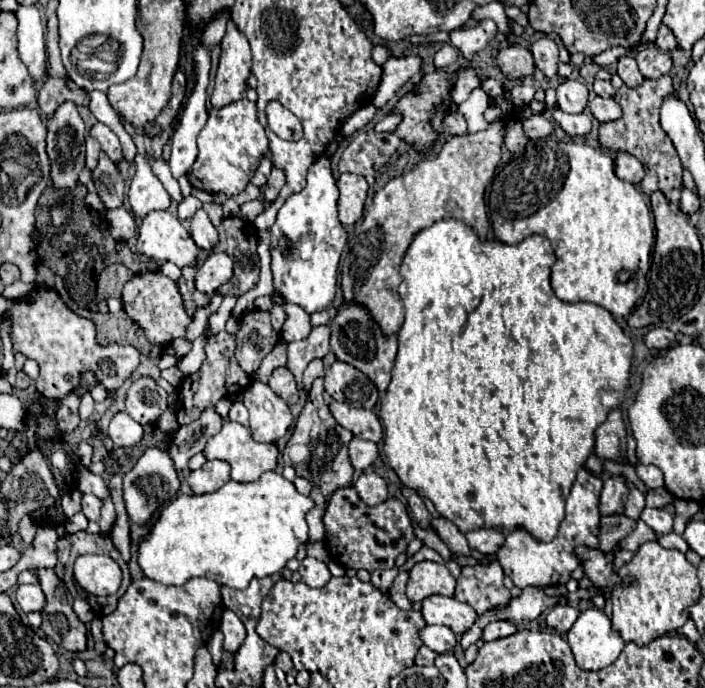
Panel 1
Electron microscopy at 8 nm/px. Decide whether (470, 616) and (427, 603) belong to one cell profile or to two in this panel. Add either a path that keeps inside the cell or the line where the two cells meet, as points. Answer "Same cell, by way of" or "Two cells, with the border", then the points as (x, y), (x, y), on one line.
Same cell, by way of (465, 611), (441, 610)

